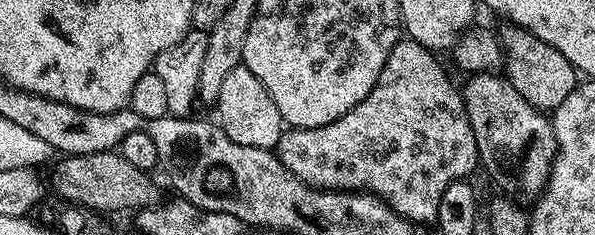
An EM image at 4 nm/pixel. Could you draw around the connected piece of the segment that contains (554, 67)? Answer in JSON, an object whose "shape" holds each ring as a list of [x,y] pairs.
{"shape":[[[505,24],[499,30],[501,47],[505,50],[505,61],[503,63],[504,77],[509,79],[510,84],[531,104],[535,109],[542,112],[552,112],[567,100],[574,88],[579,84],[579,71],[573,67],[571,60],[563,56],[551,44],[539,40],[531,32],[527,32],[521,26]]]}

